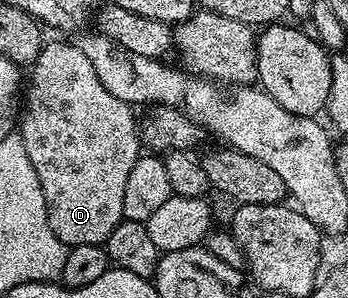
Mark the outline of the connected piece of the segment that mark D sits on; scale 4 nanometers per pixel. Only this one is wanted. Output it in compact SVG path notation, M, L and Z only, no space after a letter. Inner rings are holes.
M55 40L44 43L43 48L39 52L39 57L36 58L34 64L30 65L29 72L31 72L31 85L26 85L25 88L25 111L21 116L21 123L17 128L17 135L25 142L25 154L29 154L29 162L33 162L33 170L37 170L37 178L41 182L41 190L45 194L45 202L47 203L47 217L49 218L49 226L53 226L53 234L57 234L57 238L61 238L61 242L68 246L77 244L102 244L106 245L109 234L113 234L113 230L123 220L123 207L125 206L125 182L129 179L129 170L133 170L133 166L138 162L141 155L141 128L137 123L137 116L135 120L136 109L132 105L121 102L121 98L115 98L113 94L109 94L109 90L101 84L101 78L97 78L97 70L93 70L93 62L89 62L89 58L79 49L78 43L71 42L66 44L63 40Z

